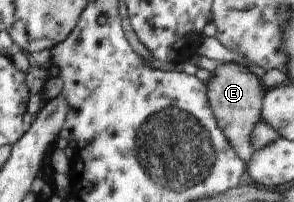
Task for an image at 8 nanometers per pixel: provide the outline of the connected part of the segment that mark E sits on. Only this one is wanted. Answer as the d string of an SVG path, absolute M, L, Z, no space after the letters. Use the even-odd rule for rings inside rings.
M229 62L229 64L218 64L205 86L207 86L207 100L219 128L239 158L245 163L249 162L256 151L251 144L251 134L255 126L263 121L261 110L265 89L261 86L261 79L249 68Z

